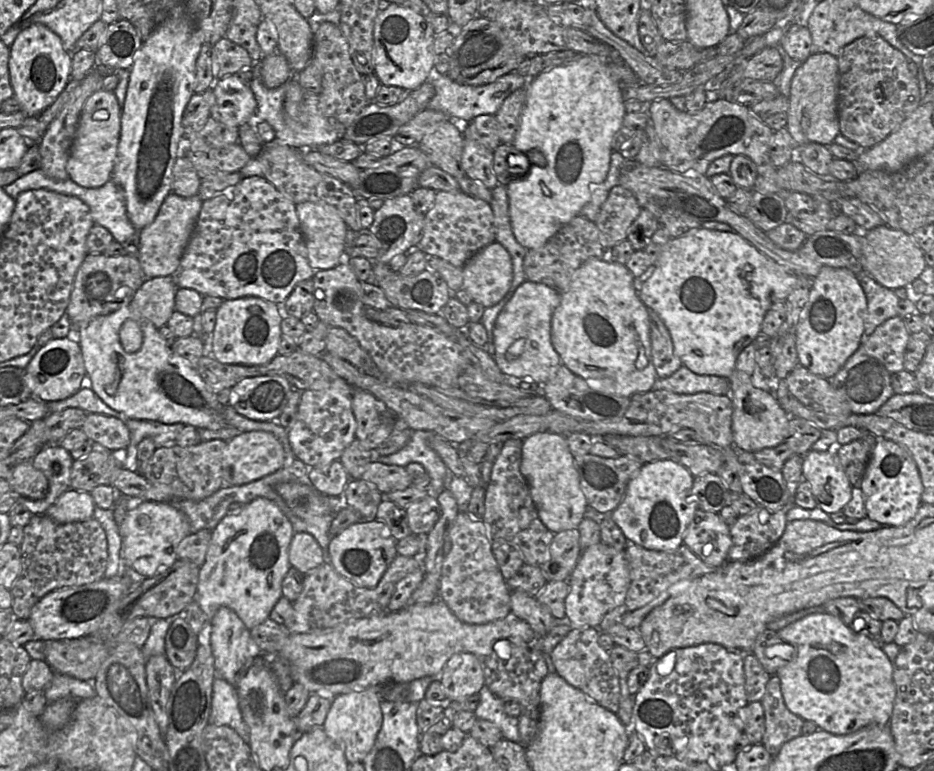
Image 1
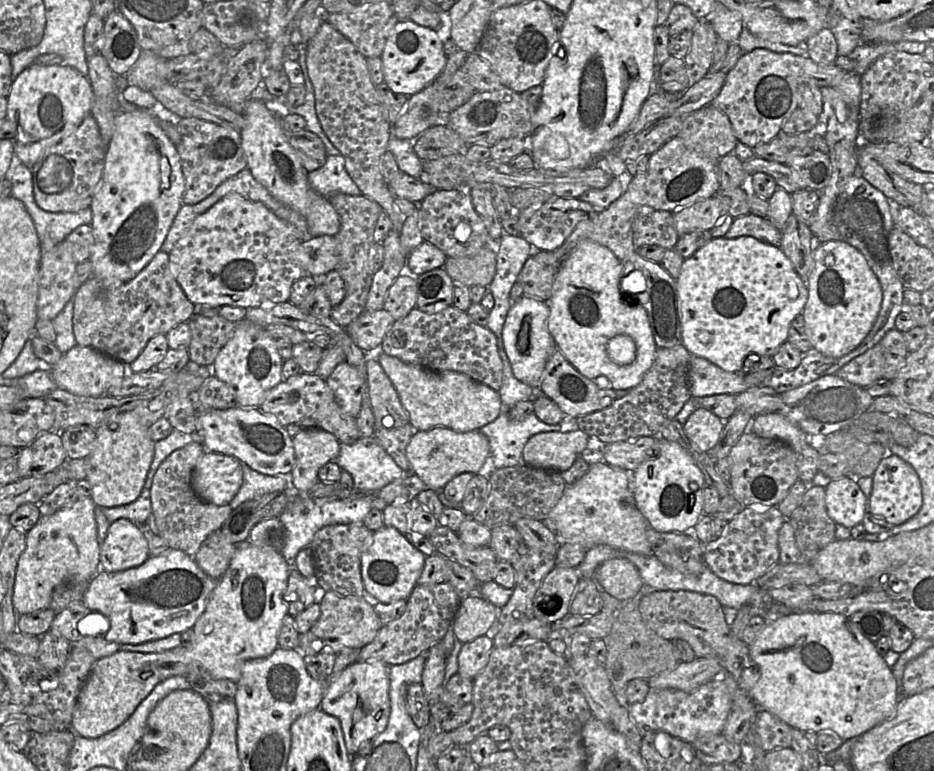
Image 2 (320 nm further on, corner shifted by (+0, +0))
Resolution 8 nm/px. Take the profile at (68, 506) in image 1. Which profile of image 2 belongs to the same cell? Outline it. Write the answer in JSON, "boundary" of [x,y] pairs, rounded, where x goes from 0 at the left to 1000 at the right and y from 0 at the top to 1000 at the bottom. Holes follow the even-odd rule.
{"boundary":[[[97,643],[85,645],[75,658],[52,669],[44,669],[40,680],[28,691],[28,712],[19,728],[14,767],[14,785],[19,796],[51,790],[56,769],[62,760],[74,752],[95,755],[105,741],[108,741],[102,659]]]}

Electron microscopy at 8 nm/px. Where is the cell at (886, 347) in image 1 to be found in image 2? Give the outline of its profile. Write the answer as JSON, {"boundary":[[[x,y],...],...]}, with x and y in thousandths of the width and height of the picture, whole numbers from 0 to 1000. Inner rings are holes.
{"boundary":[[[940,445],[924,459],[913,464],[899,477],[894,486],[927,503],[937,493],[944,490],[945,475],[946,460]]]}

